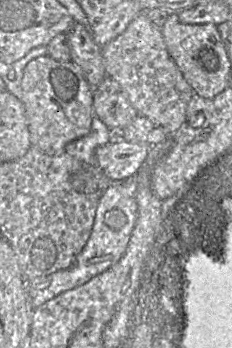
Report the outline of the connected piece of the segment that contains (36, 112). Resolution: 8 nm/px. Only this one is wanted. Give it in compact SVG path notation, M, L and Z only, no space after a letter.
M48 54L31 60L24 68L21 90L31 146L47 154L58 154L64 151L67 144L90 132L92 120L96 117L93 109L93 88L74 62L60 62Z

